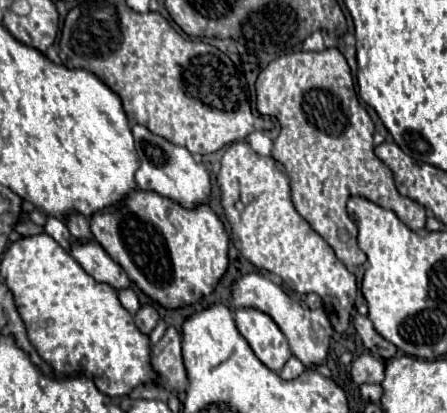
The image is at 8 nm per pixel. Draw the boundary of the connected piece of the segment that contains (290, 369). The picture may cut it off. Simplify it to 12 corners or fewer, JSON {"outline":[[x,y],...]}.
{"outline":[[295,358],[283,366],[279,376],[283,380],[295,380],[305,372],[303,364]]}

